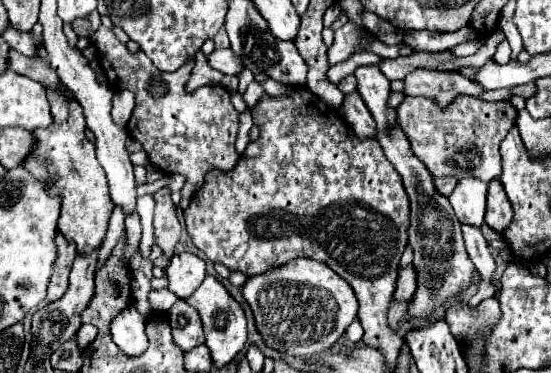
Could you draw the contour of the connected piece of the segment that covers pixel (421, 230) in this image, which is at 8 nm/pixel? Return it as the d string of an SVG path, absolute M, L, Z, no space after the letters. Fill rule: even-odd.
M378 66L356 68L354 76L358 78L358 92L364 98L370 114L376 120L376 140L382 146L390 164L402 176L404 188L406 188L408 198L410 198L408 244L414 250L414 262L412 264L414 264L416 274L418 274L418 288L416 288L414 296L408 304L406 314L412 316L412 318L428 320L438 308L446 306L450 302L450 298L460 298L460 294L470 288L472 280L478 278L478 270L468 258L468 252L464 248L460 222L458 222L448 198L442 196L434 188L434 178L432 178L430 170L412 154L410 142L408 142L404 130L398 126L396 108L388 106L390 80L384 78L384 74L378 70Z

